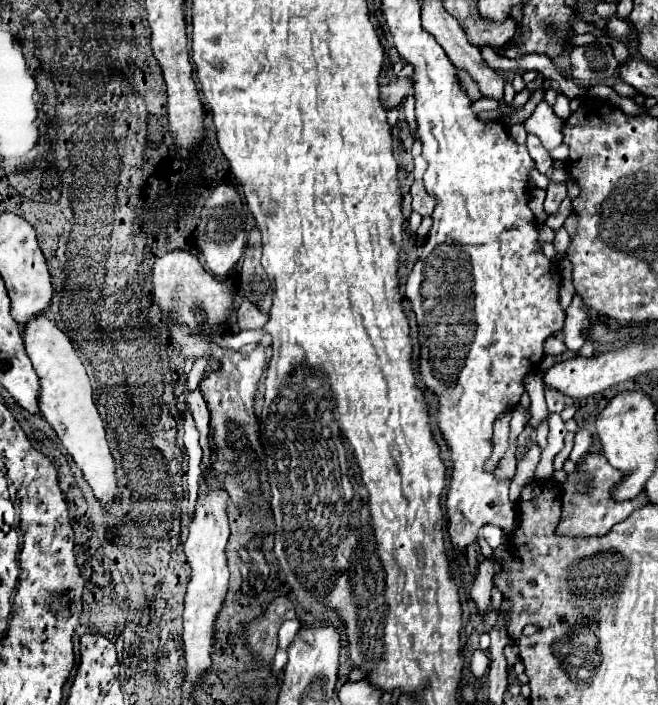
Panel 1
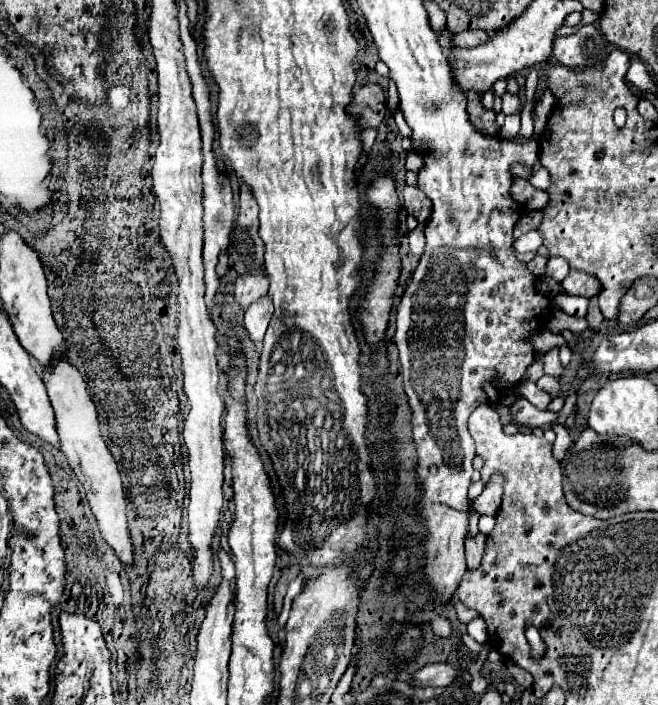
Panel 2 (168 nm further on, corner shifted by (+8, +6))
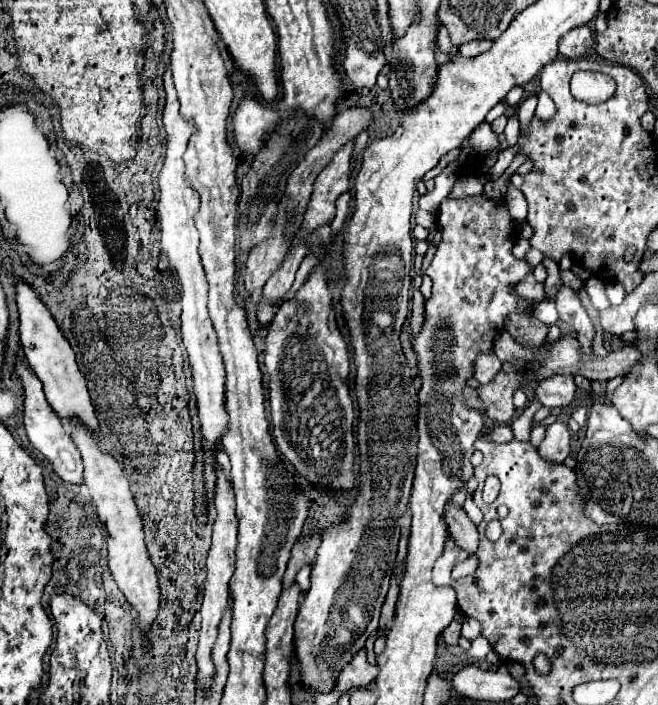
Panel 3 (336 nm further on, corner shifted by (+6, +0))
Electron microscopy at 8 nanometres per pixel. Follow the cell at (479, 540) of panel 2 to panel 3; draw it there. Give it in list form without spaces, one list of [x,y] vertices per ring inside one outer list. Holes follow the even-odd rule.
[[[449,502],[449,506],[445,506],[445,522],[449,526],[449,534],[457,540],[457,544],[463,550],[467,550],[467,552],[477,550],[477,540],[479,540],[477,526],[467,518],[463,508]]]

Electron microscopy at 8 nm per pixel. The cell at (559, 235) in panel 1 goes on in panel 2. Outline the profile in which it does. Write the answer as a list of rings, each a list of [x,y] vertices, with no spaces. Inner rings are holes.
[[[531,230],[525,236],[515,240],[515,250],[517,252],[537,252],[537,248],[543,244],[543,234],[539,230]]]

